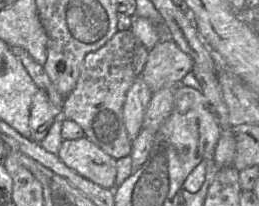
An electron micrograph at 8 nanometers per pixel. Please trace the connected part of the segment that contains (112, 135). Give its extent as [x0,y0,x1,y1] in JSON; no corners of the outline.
[63,30,148,160]

